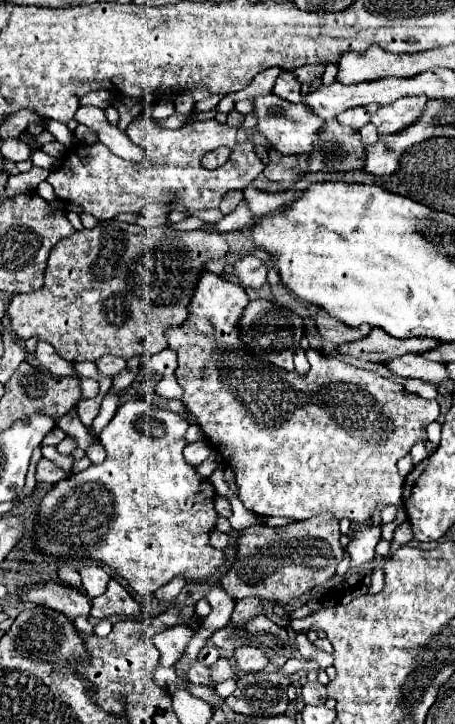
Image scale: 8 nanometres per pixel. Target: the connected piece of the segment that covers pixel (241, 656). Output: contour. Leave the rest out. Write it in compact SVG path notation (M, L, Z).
M240 647L234 651L232 659L244 673L256 673L268 665L268 658L256 647Z

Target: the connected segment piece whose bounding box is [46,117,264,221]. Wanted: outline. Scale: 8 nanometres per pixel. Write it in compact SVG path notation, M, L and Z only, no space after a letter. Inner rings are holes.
M142 117L128 125L126 135L144 149L144 161L124 161L112 155L100 141L92 145L72 145L66 151L62 167L52 171L46 181L62 201L80 205L84 213L102 221L120 213L140 213L150 203L182 203L188 209L212 209L220 205L228 191L244 189L264 171L264 163L258 159L254 145L250 141L236 143L236 131L238 129L216 119L188 123L180 129L162 129L150 117ZM220 145L232 149L230 159L214 171L204 169L200 163L202 157Z

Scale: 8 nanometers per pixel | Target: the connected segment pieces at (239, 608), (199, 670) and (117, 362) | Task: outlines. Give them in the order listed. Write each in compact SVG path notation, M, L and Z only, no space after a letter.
M246 597L246 599L236 601L236 607L234 607L230 622L234 625L243 625L246 621L250 621L254 615L260 615L260 613L264 613L262 601L256 599L256 597Z
M194 663L190 667L190 681L196 683L196 685L204 685L204 687L212 687L212 679L210 679L210 667L202 665L202 663Z
M104 355L100 359L96 359L96 367L100 369L100 373L114 377L116 373L120 373L126 367L126 361L122 357L114 357L114 355Z

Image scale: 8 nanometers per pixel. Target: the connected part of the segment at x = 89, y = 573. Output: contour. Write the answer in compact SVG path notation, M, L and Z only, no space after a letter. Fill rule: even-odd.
M84 567L80 571L82 575L82 585L84 585L84 591L94 599L94 597L100 597L104 591L106 591L106 585L110 581L110 575L102 569L102 567Z

